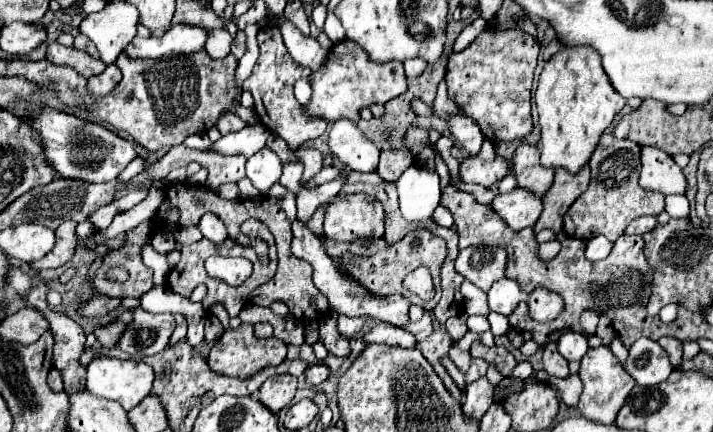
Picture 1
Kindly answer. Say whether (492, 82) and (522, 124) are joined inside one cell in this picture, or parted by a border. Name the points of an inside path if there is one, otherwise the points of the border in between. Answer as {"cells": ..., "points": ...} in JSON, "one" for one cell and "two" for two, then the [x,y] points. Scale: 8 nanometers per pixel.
{"cells":"one","points":[[505,106],[518,128]]}

